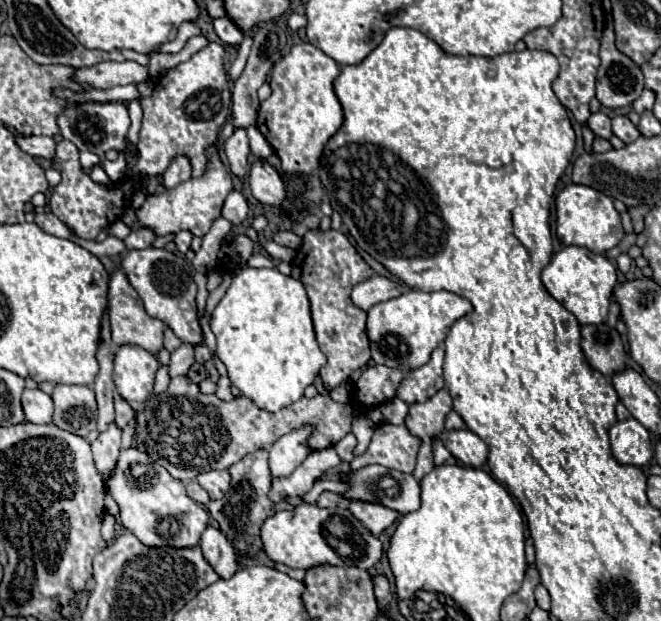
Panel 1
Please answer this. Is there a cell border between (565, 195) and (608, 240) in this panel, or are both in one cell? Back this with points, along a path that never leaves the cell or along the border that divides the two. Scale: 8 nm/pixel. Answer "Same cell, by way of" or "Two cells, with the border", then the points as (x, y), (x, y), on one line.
Same cell, by way of (571, 201), (584, 231), (599, 240)

